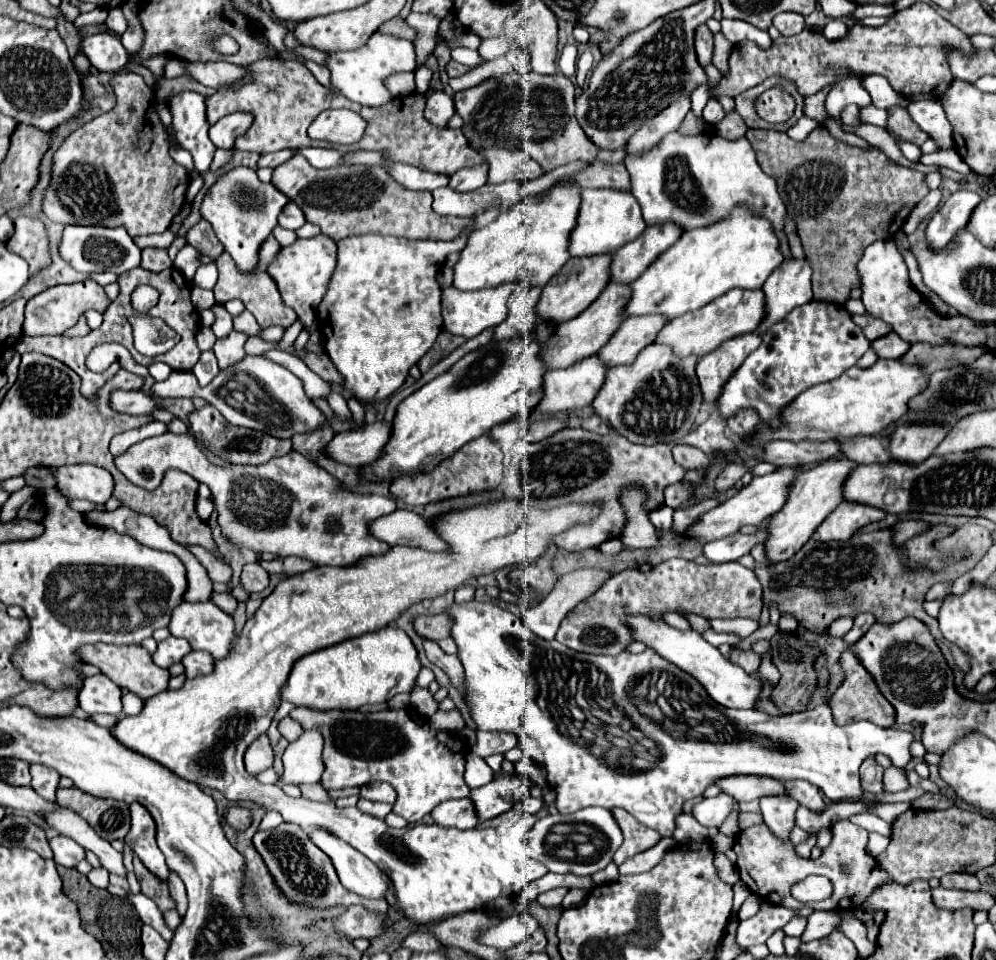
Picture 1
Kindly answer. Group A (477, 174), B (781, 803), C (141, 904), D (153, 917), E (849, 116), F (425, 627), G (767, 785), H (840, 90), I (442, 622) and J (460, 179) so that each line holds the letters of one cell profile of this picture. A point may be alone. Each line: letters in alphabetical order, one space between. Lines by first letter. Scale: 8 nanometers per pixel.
A J
B
C D
E
F I
G
H

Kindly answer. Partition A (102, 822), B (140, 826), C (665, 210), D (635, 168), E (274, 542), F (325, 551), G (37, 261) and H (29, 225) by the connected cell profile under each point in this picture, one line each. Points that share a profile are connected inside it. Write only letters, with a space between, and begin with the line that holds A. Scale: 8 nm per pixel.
A
B
C D
E F
G H

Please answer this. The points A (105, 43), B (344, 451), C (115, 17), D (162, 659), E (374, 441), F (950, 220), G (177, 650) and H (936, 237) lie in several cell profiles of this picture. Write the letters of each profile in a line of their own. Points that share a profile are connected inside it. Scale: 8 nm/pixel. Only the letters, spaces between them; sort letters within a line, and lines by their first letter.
A
B E
C
D G
F H

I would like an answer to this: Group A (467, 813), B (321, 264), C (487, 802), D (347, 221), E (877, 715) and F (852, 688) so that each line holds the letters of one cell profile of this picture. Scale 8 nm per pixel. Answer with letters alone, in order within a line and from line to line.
A
B
C
D
E F

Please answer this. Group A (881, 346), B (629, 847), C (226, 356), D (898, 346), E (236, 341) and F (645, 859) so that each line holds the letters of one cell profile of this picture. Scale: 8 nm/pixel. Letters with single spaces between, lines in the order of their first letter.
A D
B
C E
F

